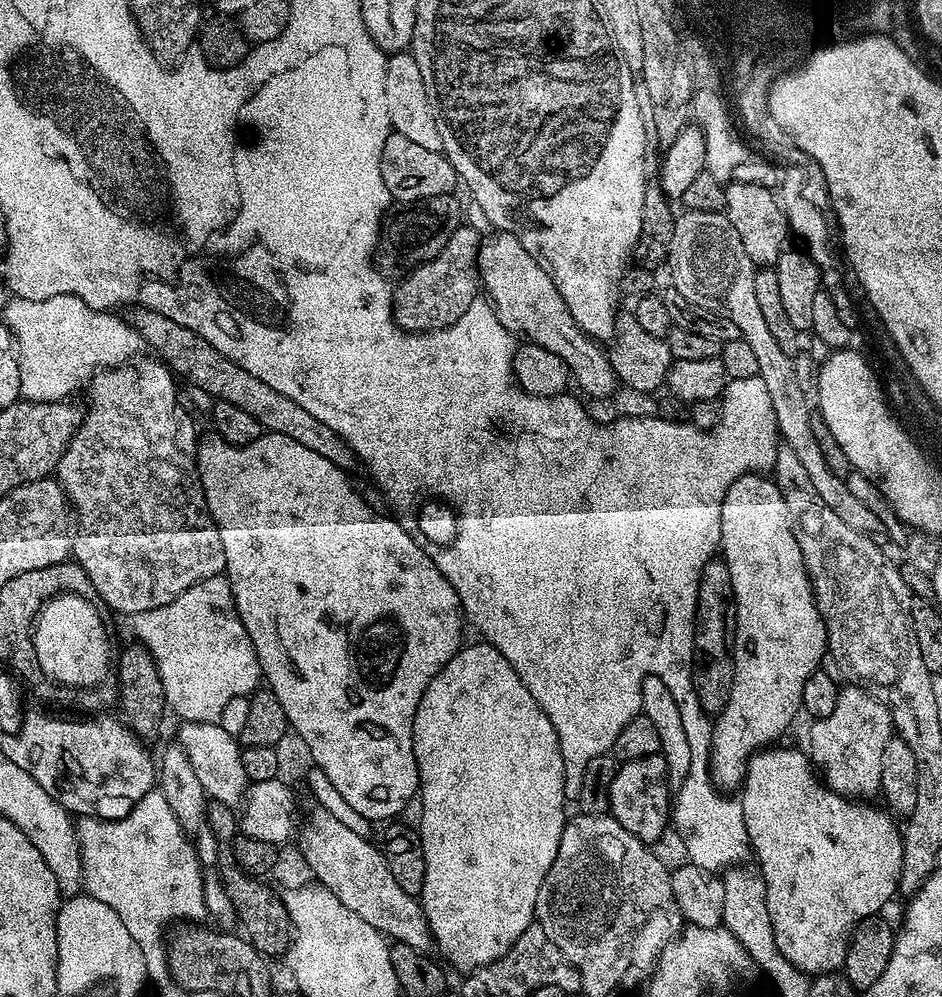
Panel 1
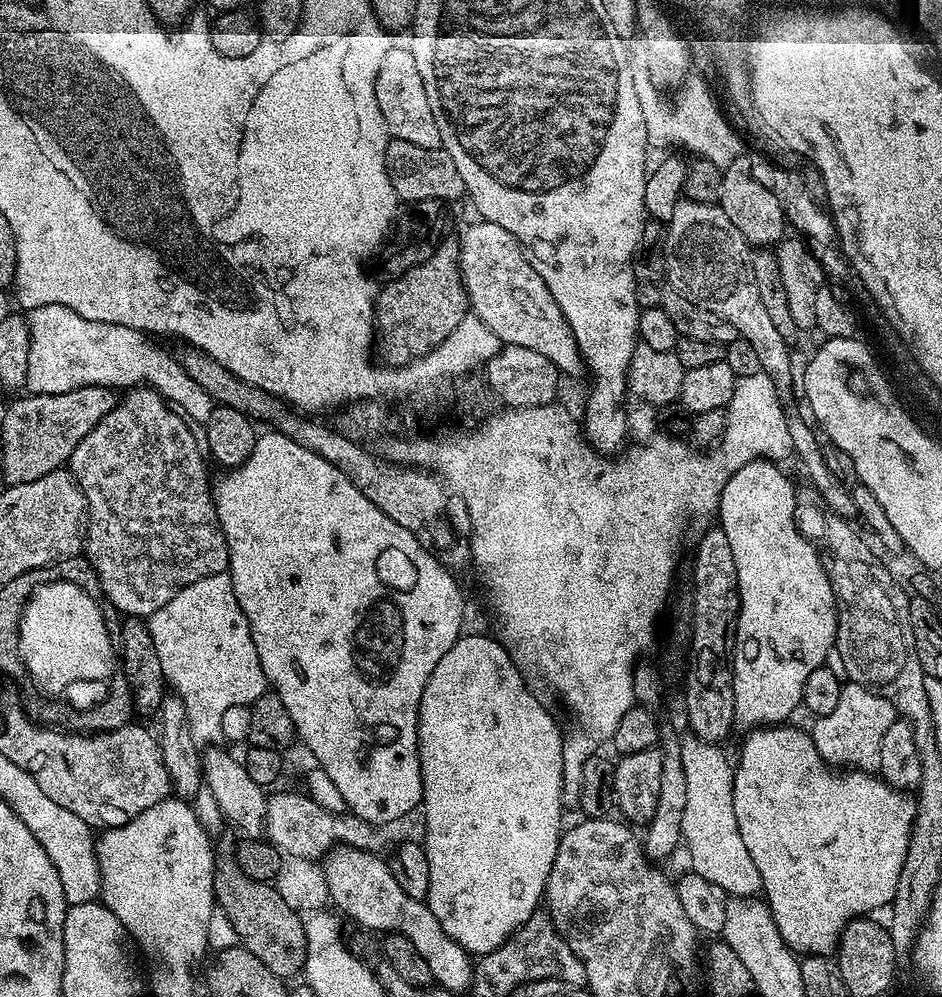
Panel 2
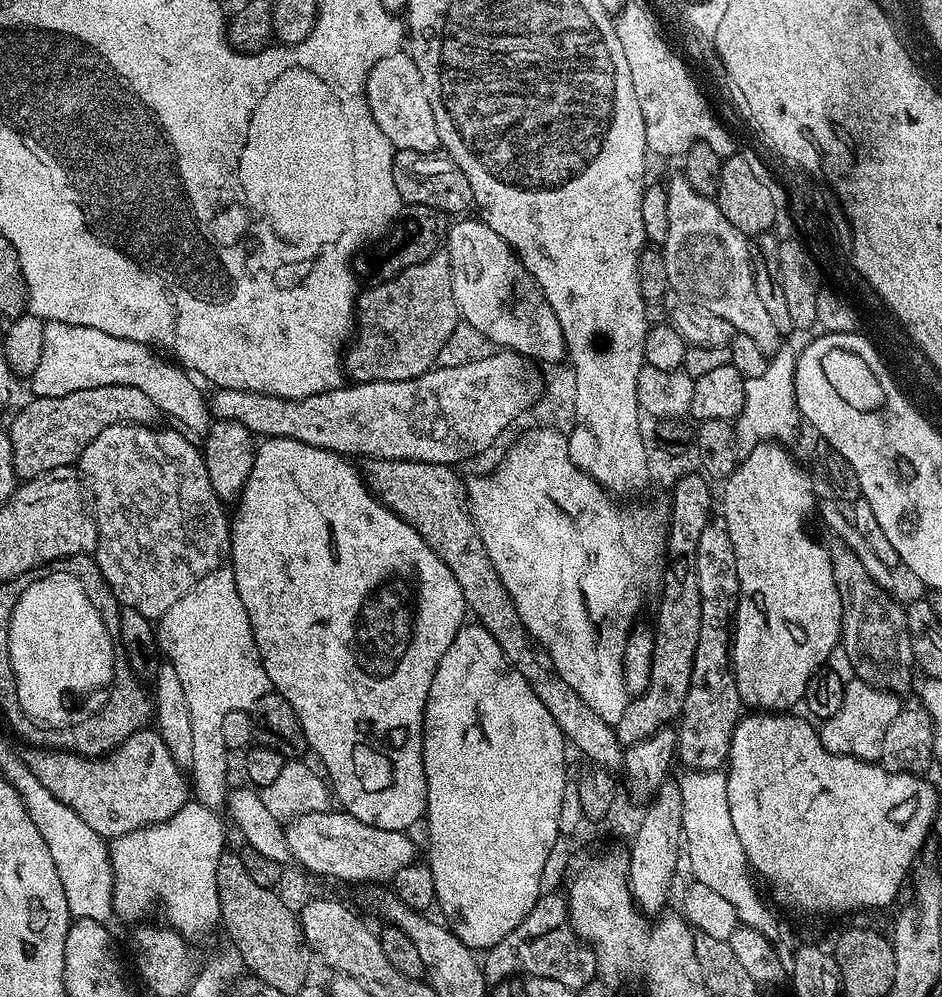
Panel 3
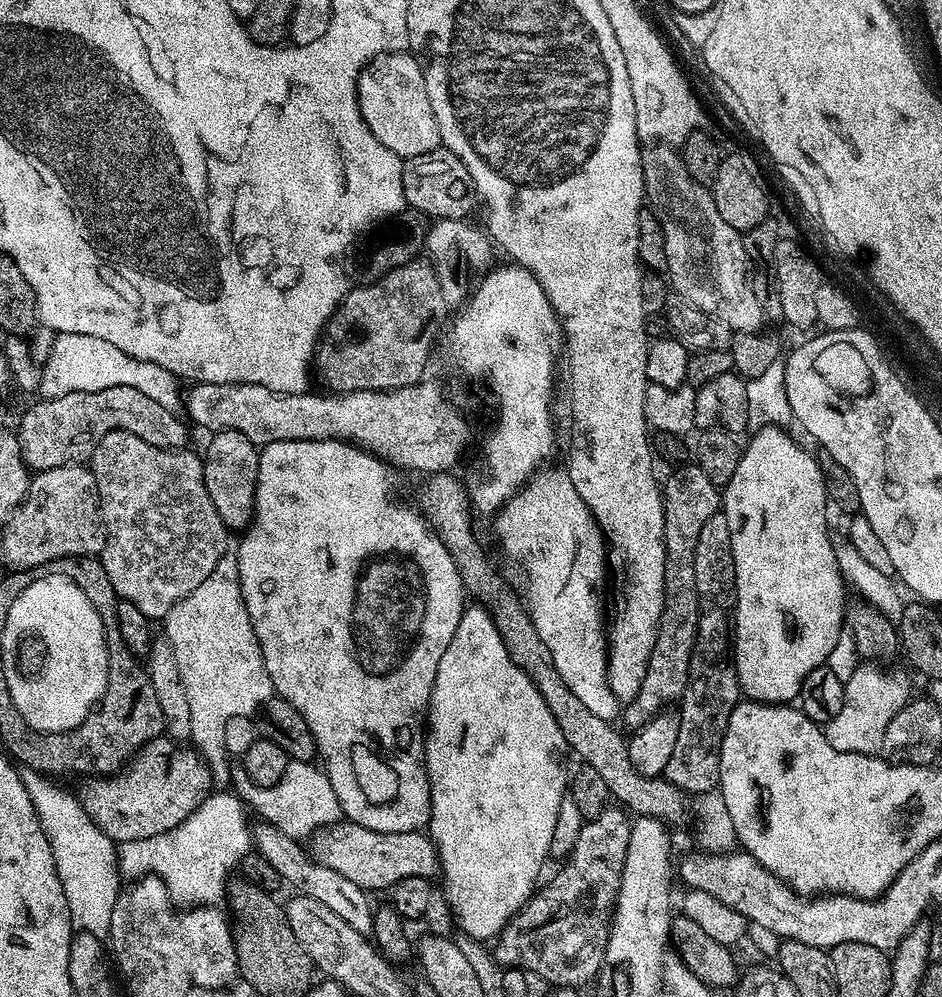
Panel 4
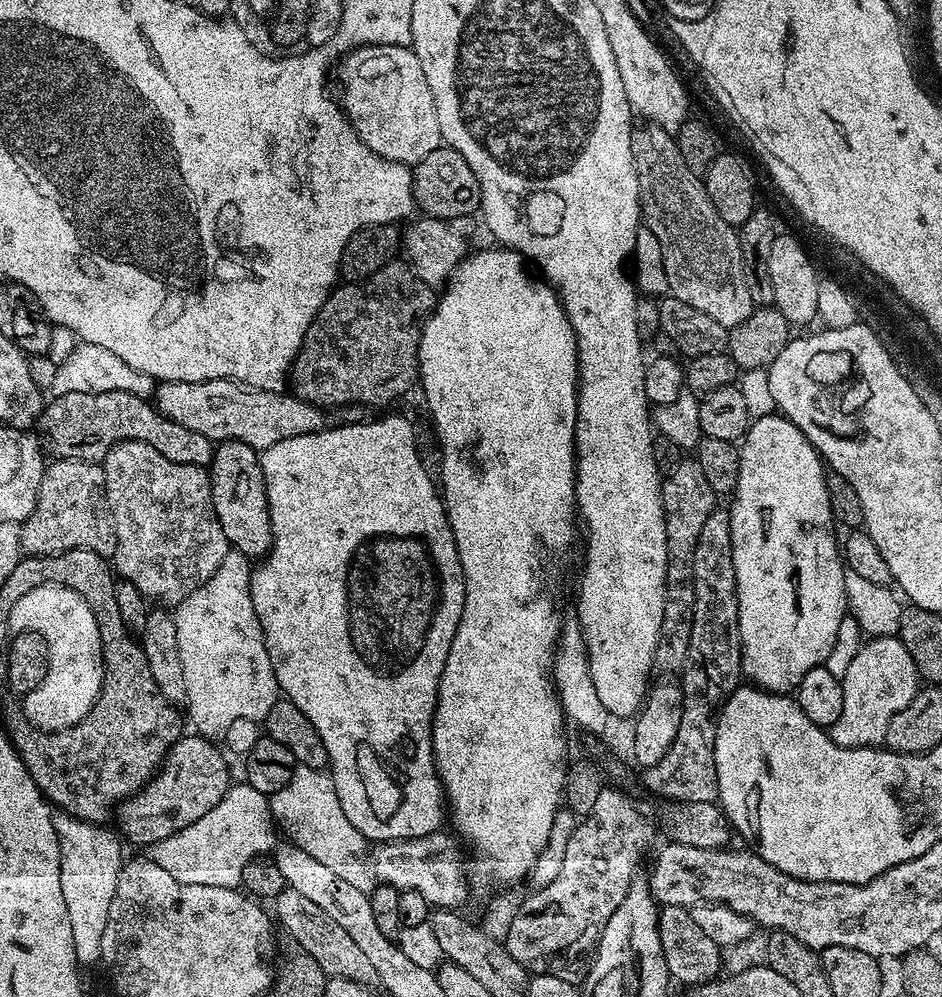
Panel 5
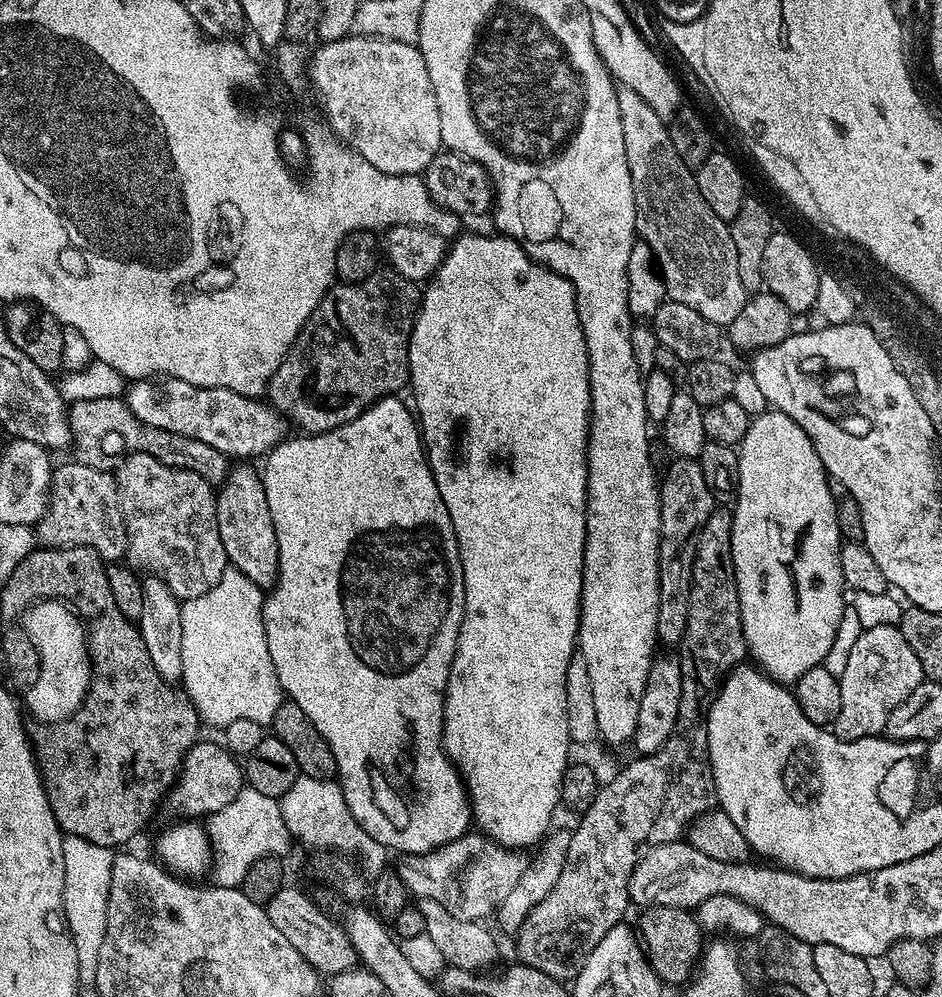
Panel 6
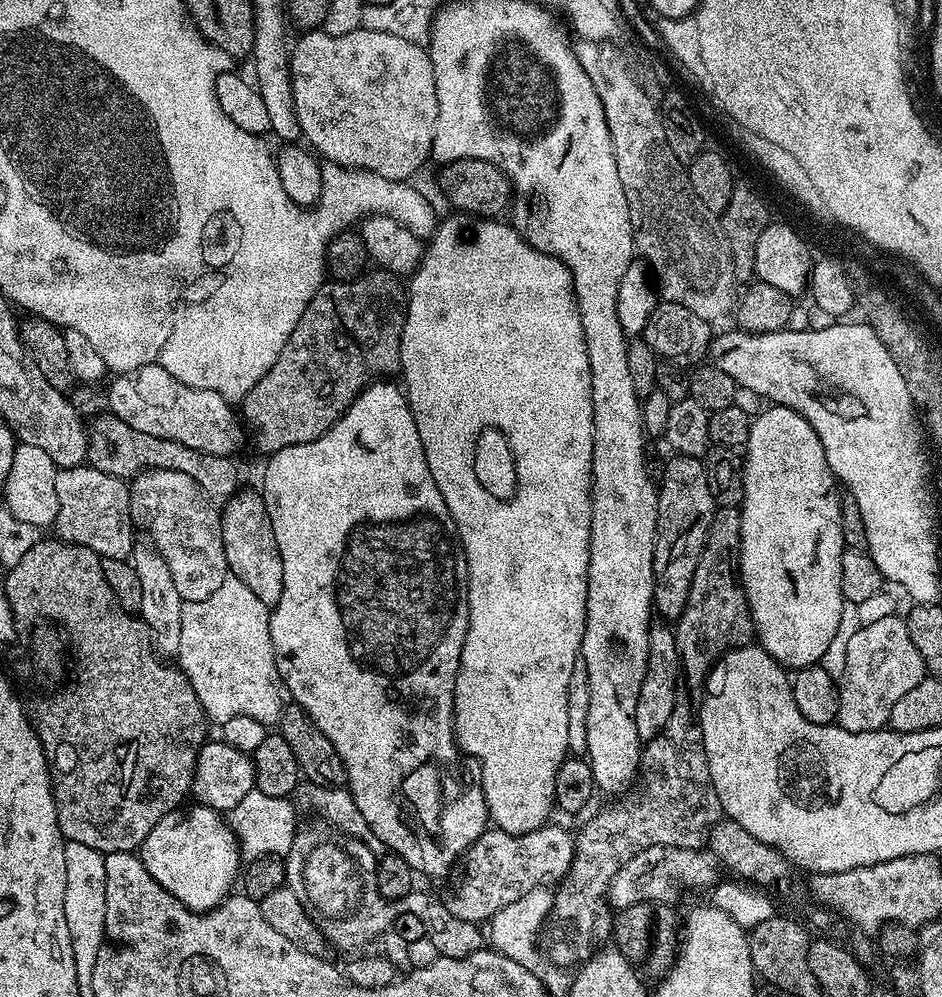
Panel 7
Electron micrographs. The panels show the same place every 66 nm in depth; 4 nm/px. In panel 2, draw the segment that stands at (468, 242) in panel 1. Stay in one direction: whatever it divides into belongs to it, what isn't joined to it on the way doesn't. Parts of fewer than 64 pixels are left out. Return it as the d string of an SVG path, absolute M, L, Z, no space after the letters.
M455 239L445 244L423 267L418 267L414 272L406 270L406 274L402 274L397 280L391 280L391 286L385 293L377 291L374 301L374 332L378 337L378 352L388 359L385 361L389 365L411 365L430 349L438 347L456 329L458 322L469 315L468 295L460 273L460 245Z

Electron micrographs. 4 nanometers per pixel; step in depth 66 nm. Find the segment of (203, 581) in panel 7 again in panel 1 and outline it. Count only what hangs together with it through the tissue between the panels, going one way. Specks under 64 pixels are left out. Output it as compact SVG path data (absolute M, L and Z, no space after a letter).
M156 358L144 359L137 359L127 366L101 370L88 381L86 391L88 391L88 404L92 409L83 413L80 427L77 428L72 440L66 446L54 473L55 479L59 480L64 488L64 494L68 498L75 523L78 525L78 531L72 537L72 556L76 563L82 566L82 570L86 570L86 574L90 574L90 582L94 582L96 596L99 599L104 599L114 611L124 612L123 614L166 606L170 602L174 602L174 598L178 598L178 594L182 594L190 586L194 586L206 578L221 575L226 566L222 538L218 534L216 523L208 512L208 503L200 485L200 475L196 473L196 446L198 443L196 424L188 417L187 410L180 405L180 400L176 397L178 380L172 375L168 365Z

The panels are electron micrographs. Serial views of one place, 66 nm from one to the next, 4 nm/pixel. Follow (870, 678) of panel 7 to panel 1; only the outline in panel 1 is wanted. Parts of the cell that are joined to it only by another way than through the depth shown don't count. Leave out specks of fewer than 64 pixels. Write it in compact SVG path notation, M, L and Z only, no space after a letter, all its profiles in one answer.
M844 686L840 689L834 711L829 716L813 719L811 723L806 752L824 783L840 796L875 797L882 782L882 750L886 750L886 742L894 735L887 706L875 700L863 687Z

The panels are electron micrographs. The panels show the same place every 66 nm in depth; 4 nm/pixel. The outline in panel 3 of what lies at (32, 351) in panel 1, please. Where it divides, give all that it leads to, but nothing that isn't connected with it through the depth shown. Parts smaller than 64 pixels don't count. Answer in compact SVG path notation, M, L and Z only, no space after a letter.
M53 320L44 325L42 354L37 368L30 375L31 395L62 398L74 394L74 390L90 390L94 386L134 386L142 390L142 394L146 394L146 398L150 398L165 417L173 416L185 433L202 438L214 419L209 401L200 393L195 384L197 381L179 363L168 358L159 360L155 354L147 344L114 338L114 334L90 330L90 326L74 326Z

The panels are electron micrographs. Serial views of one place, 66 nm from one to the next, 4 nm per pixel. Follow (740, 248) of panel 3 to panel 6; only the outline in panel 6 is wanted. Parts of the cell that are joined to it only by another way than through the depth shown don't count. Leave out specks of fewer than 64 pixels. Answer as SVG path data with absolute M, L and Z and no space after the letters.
M627 90L619 93L618 106L620 107L620 117L622 118L622 138L626 142L626 162L630 166L630 182L634 186L636 234L639 239L646 242L646 246L650 246L650 250L656 256L656 267L660 269L660 277L664 280L664 285L668 291L667 299L674 302L682 302L682 306L690 306L690 310L698 310L698 314L702 314L702 318L706 318L715 324L726 326L730 322L734 322L734 318L738 318L742 306L746 306L750 293L744 288L741 277L738 274L738 253L731 237L729 221L718 218L718 214L714 214L714 210L710 210L710 206L706 206L706 198L702 198L702 194L698 190L695 171L688 168L686 162L682 162L682 158L678 158L678 150L674 150L674 142L670 142L670 134L668 133L668 124L665 117L658 115L654 110L650 110L650 106L646 106L646 102L642 102L642 98L638 94Z

